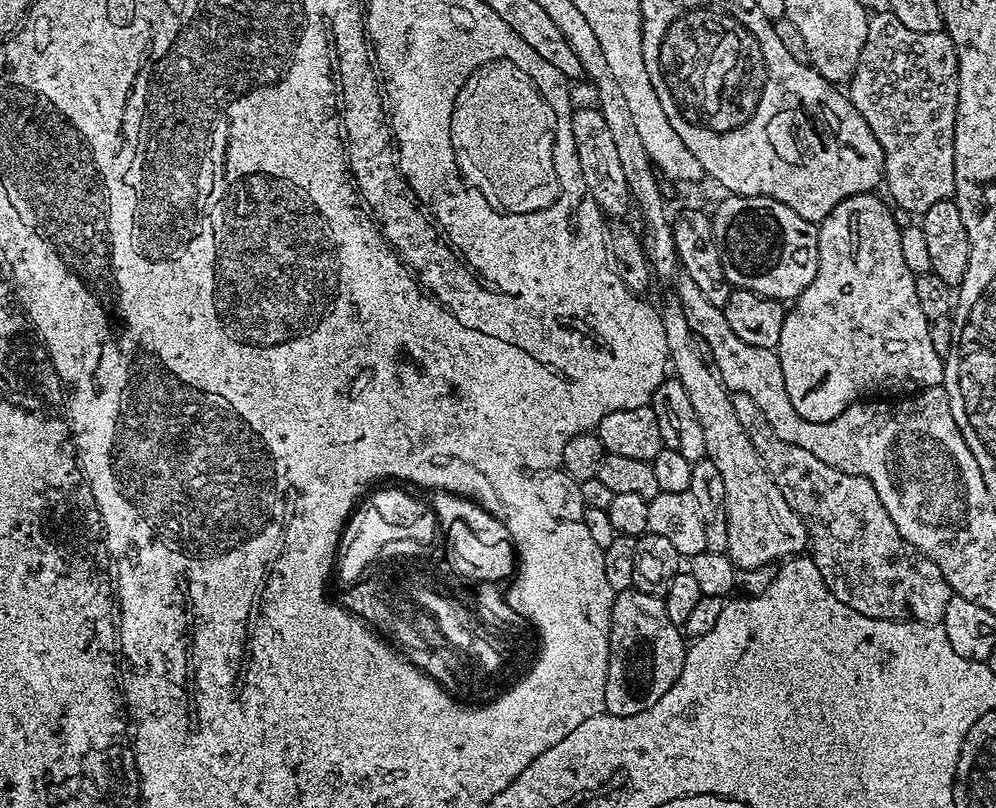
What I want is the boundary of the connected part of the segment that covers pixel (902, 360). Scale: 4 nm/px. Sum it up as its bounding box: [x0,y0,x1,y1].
[778,192,944,422]

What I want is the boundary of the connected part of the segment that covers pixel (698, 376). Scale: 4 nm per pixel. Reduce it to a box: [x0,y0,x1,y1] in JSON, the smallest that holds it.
[659,298,810,570]

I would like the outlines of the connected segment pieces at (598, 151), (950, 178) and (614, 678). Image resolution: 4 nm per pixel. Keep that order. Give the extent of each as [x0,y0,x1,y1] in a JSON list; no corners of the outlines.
[[572,107,634,218],[850,10,958,214],[604,586,686,716]]

